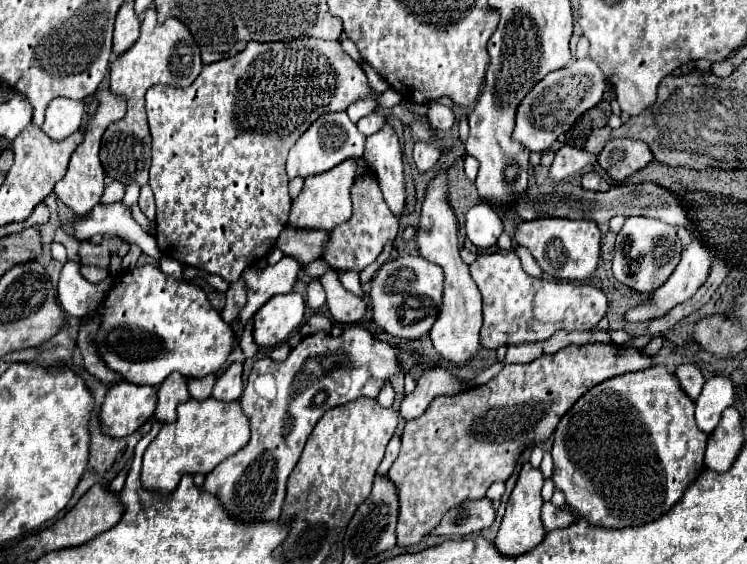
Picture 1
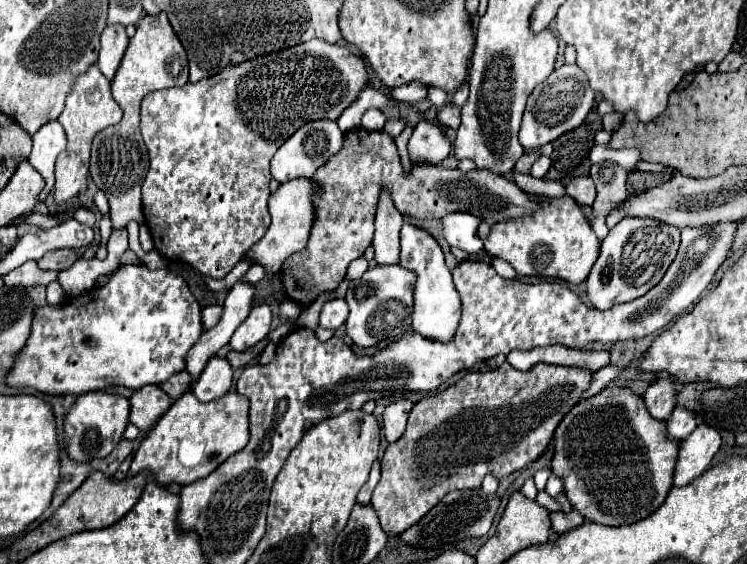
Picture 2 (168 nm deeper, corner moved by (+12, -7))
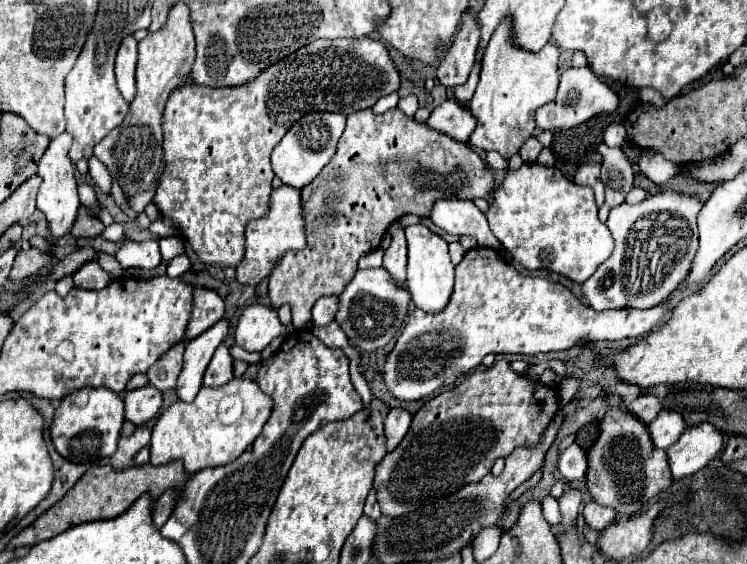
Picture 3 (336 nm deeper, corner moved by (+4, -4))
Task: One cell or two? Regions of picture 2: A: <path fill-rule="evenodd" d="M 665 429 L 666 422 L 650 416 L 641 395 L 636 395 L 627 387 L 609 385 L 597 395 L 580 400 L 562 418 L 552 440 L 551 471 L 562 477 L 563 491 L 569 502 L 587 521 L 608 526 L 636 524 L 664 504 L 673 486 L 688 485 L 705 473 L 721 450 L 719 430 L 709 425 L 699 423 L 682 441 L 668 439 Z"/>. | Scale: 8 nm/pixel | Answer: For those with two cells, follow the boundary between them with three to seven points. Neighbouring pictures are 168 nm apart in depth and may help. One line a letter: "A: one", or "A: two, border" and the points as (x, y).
A: two, border (681, 441), (675, 457), (671, 480), (673, 485)

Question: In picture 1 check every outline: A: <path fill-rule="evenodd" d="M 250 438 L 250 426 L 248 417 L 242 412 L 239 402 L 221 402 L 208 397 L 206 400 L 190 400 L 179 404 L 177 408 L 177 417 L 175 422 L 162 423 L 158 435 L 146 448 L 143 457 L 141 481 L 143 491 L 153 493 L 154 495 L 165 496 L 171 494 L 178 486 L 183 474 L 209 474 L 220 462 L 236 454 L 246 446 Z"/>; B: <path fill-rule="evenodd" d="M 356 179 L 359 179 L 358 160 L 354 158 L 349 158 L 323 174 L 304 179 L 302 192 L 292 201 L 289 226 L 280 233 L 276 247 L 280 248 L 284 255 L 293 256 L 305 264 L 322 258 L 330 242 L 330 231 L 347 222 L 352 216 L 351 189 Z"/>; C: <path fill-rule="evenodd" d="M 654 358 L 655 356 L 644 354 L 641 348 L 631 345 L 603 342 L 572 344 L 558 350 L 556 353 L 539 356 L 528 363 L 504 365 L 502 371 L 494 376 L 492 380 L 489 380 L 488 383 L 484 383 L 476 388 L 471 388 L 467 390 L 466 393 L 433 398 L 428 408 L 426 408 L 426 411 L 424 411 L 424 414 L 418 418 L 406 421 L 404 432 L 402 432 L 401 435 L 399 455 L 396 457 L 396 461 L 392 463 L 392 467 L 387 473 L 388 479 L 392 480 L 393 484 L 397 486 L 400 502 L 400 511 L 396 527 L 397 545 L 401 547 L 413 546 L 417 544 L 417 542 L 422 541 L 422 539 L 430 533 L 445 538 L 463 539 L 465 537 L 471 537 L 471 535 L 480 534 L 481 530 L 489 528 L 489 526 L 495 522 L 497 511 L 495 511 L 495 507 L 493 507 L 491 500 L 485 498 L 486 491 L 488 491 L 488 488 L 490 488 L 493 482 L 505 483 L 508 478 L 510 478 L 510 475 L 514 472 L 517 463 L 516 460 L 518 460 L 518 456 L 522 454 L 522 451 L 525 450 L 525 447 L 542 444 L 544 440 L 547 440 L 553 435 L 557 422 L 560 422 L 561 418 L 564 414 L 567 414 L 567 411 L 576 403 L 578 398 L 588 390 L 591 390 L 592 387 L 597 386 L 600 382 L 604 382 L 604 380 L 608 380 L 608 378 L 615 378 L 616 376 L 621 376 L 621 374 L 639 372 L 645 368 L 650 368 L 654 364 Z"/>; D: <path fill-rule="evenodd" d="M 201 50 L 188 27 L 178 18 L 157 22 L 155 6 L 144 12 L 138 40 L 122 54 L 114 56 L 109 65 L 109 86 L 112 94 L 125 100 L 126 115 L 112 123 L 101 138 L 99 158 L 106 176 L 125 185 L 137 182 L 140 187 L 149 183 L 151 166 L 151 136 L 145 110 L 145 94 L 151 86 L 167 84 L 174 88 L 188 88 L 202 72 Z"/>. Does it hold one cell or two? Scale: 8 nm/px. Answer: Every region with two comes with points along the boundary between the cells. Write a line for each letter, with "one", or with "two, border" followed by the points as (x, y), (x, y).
A: one
B: two, border (289, 225), (301, 228), (327, 229), (329, 231)
C: two, border (484, 497), (471, 498), (460, 506), (452, 506), (431, 532)
D: one

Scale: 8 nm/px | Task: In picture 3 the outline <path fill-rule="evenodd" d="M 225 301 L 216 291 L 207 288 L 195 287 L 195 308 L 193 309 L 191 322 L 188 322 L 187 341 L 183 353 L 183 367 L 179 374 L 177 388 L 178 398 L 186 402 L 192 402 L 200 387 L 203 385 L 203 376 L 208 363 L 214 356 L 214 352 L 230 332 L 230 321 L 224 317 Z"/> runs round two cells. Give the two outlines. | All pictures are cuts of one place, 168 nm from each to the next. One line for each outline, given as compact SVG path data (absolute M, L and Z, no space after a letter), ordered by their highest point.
M195 287L195 308L188 322L187 341L214 326L224 314L225 301L216 291Z
M223 317L202 334L185 341L183 367L175 389L180 400L192 402L196 398L208 363L230 332L230 321Z

